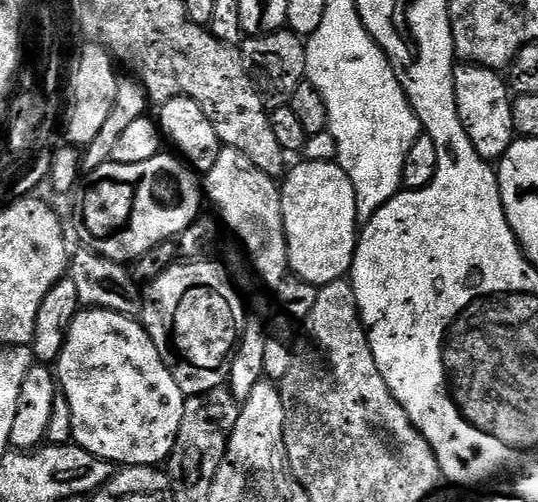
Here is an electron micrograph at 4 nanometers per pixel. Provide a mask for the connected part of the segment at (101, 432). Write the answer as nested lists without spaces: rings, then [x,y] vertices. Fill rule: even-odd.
[[[89,307],[75,313],[74,318],[66,326],[66,342],[62,350],[58,352],[58,360],[56,362],[56,385],[60,390],[61,400],[62,397],[66,400],[63,401],[65,409],[70,412],[70,436],[73,444],[79,445],[84,451],[88,451],[92,455],[96,455],[100,459],[109,461],[118,467],[132,465],[153,466],[159,460],[160,442],[163,440],[164,426],[168,421],[168,408],[166,409],[166,401],[162,398],[162,389],[158,386],[158,376],[163,376],[163,373],[162,363],[158,360],[158,354],[154,352],[150,344],[150,337],[133,316],[117,313],[116,311],[108,311],[107,309],[92,309]]]

